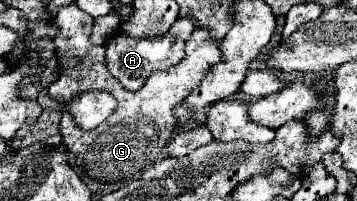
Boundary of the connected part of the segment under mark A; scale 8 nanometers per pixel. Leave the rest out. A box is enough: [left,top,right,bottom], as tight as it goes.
[106,17,194,91]

